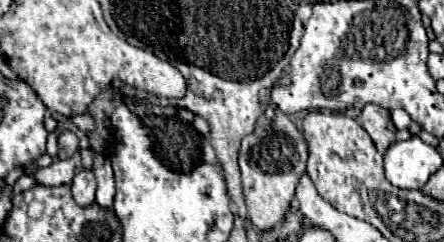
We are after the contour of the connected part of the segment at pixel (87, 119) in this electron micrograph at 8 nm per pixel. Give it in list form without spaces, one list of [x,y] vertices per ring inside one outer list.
[[[79,114],[79,116],[73,116],[71,118],[73,122],[75,122],[75,126],[81,130],[81,132],[85,132],[85,134],[89,134],[89,132],[93,132],[95,130],[95,120],[93,120],[93,116],[91,114]]]

